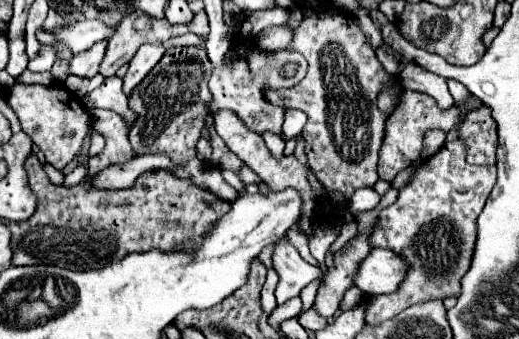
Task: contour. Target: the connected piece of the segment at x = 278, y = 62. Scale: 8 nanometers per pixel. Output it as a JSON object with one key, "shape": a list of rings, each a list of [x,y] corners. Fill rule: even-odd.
{"shape":[[[242,41],[232,43],[232,67],[222,67],[222,69],[214,69],[212,71],[212,79],[210,79],[210,91],[214,95],[210,109],[212,113],[216,113],[218,109],[232,109],[238,113],[238,117],[244,121],[244,125],[250,131],[256,133],[274,133],[274,135],[282,135],[282,123],[284,123],[284,113],[286,107],[276,107],[272,103],[268,103],[262,97],[262,87],[276,87],[276,89],[284,89],[284,87],[294,87],[296,83],[300,83],[300,79],[306,75],[308,71],[308,63],[304,56],[298,52],[290,50],[281,51],[262,51],[256,45],[246,45]],[[287,62],[296,62],[300,65],[300,73],[296,77],[284,79],[282,77],[282,69]]]}

